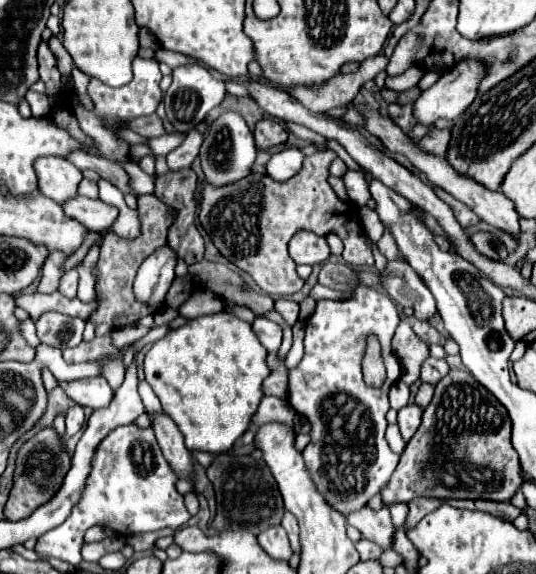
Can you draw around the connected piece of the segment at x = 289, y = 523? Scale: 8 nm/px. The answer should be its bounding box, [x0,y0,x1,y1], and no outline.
[281,511,301,553]

